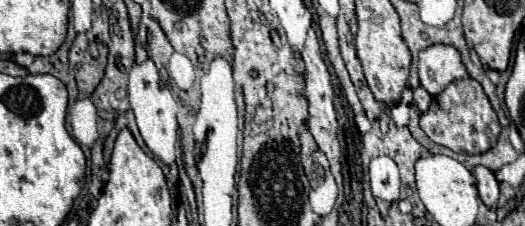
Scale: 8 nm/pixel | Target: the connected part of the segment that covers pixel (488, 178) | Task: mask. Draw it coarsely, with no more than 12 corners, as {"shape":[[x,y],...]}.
{"shape":[[476,167],[476,187],[482,203],[498,201],[498,181],[486,167]]}

